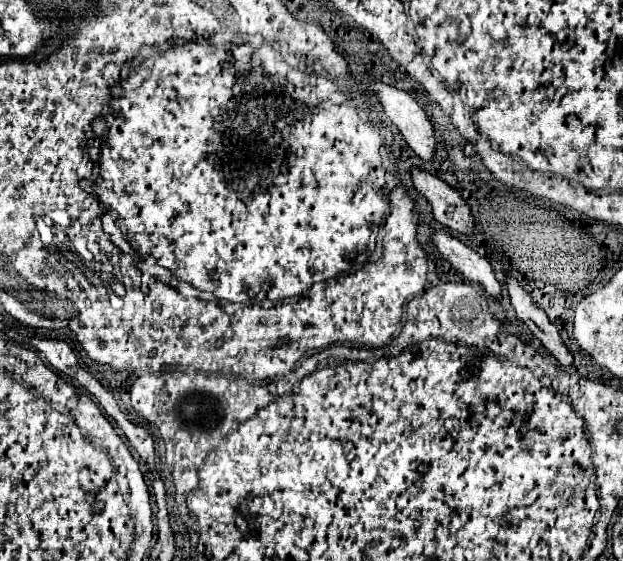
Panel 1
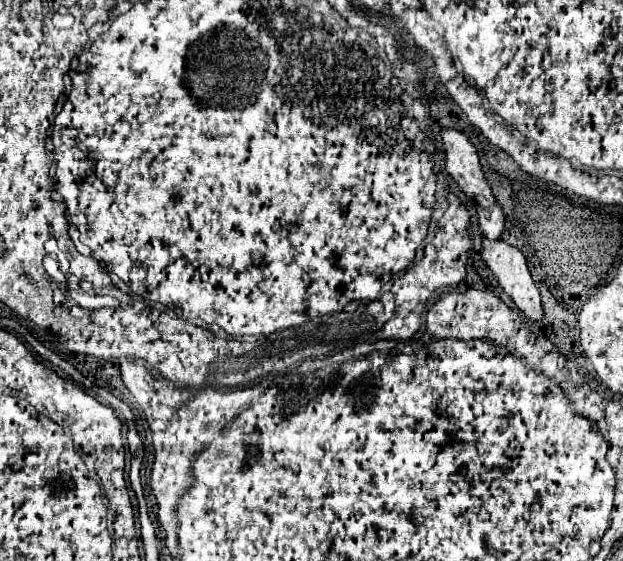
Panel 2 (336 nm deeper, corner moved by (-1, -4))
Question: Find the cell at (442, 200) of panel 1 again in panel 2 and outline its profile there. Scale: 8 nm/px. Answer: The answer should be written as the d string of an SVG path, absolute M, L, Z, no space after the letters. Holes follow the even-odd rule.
M483 238L481 256L485 264L493 270L493 274L499 278L501 288L515 300L515 304L525 312L525 316L531 320L541 320L543 308L539 290L533 286L523 254L503 240Z

